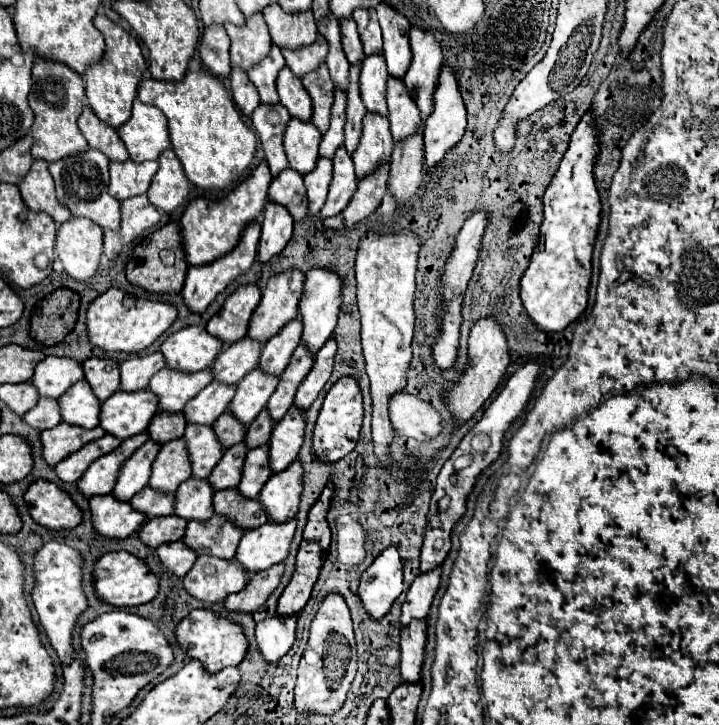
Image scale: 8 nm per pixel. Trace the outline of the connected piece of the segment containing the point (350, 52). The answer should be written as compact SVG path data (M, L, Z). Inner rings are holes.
M341 18L341 42L343 42L343 50L347 54L347 60L351 64L355 64L357 60L363 60L365 54L363 54L363 44L359 40L359 34L357 34L357 26L351 18Z

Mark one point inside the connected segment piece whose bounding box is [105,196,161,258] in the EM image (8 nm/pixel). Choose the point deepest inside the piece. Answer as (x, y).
(137, 214)

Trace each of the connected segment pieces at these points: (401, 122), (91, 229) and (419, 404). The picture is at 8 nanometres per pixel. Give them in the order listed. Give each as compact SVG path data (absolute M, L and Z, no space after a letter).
M387 80L387 104L389 104L389 120L391 120L391 134L395 142L415 134L421 124L421 112L413 98L409 96L403 80Z
M73 216L57 230L57 256L75 280L89 280L103 254L103 230L89 218Z
M399 392L389 402L391 424L399 434L415 438L419 442L433 440L443 430L441 414L425 400Z

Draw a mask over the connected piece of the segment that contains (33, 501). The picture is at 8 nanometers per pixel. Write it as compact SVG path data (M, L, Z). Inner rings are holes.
M35 480L27 494L25 502L33 520L51 530L67 530L81 524L81 510L71 500L71 496L49 480Z

